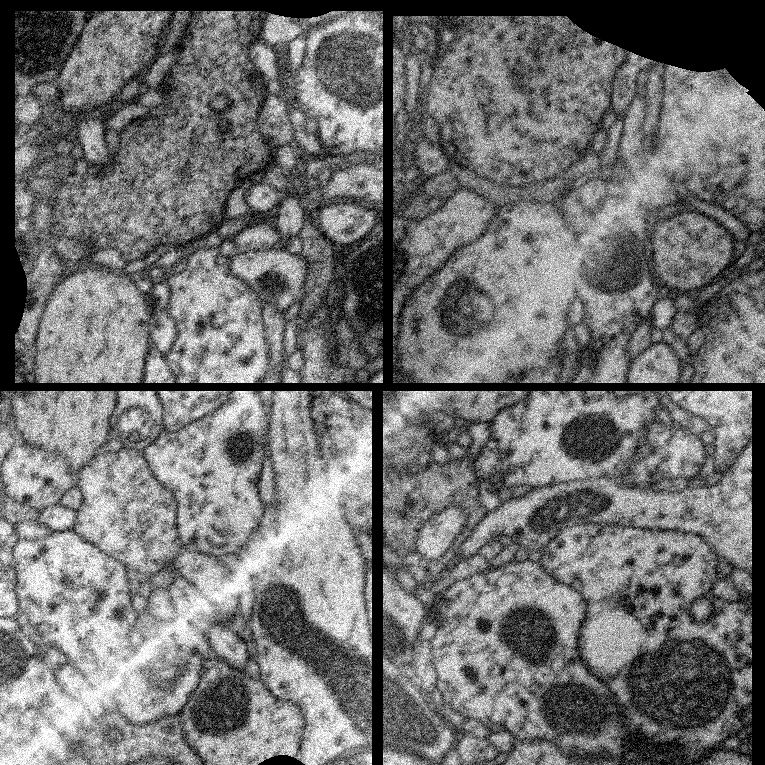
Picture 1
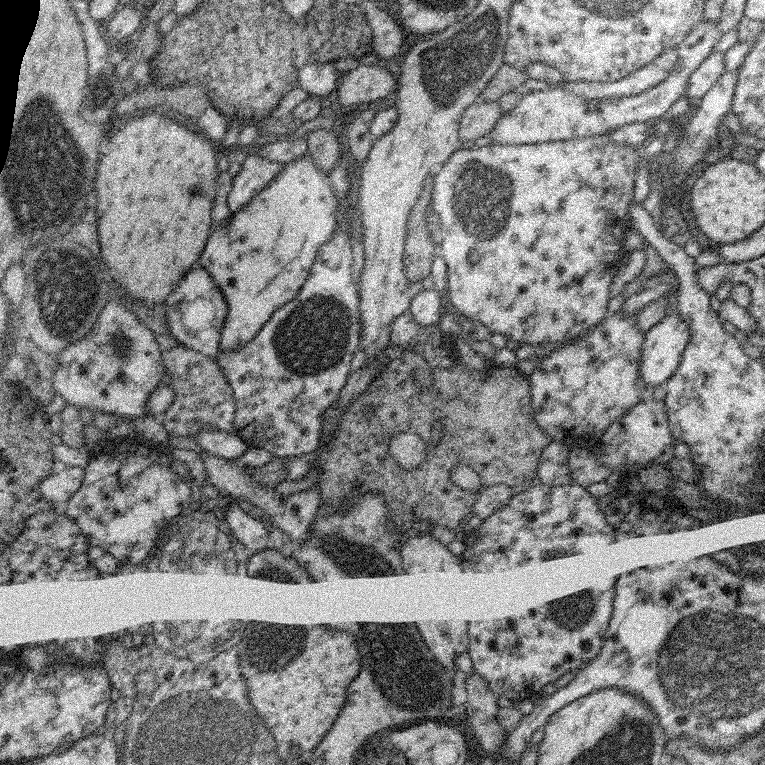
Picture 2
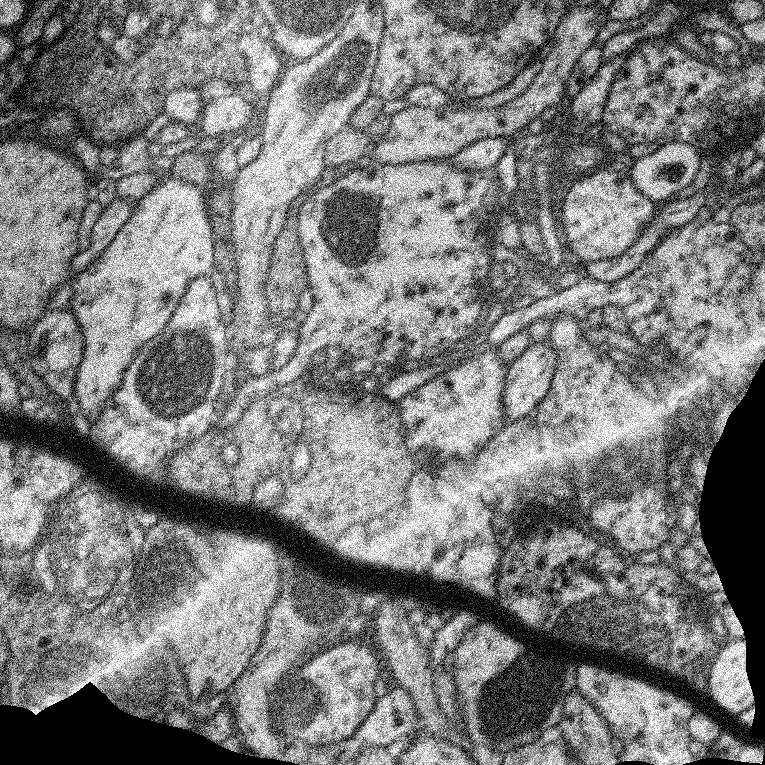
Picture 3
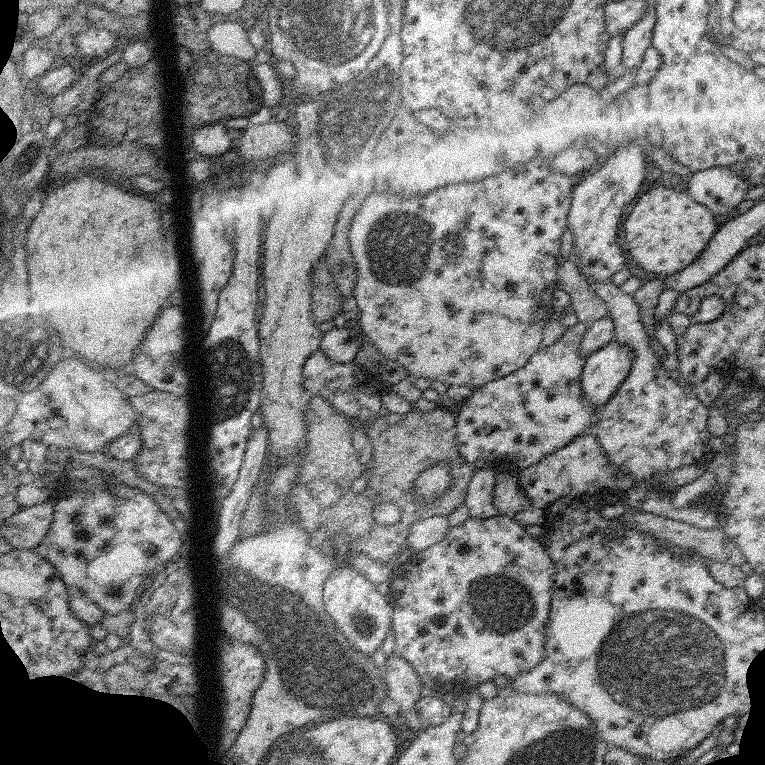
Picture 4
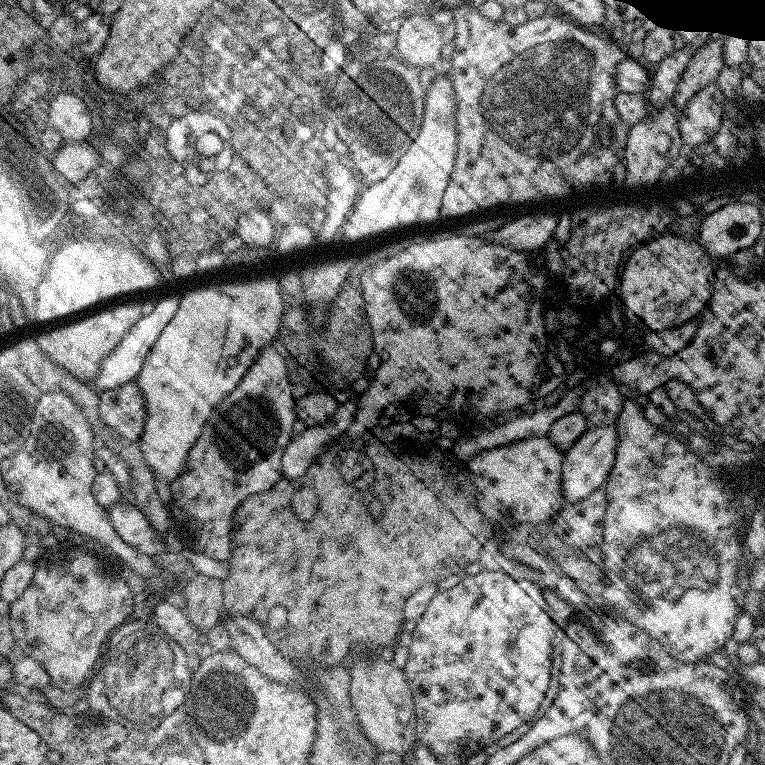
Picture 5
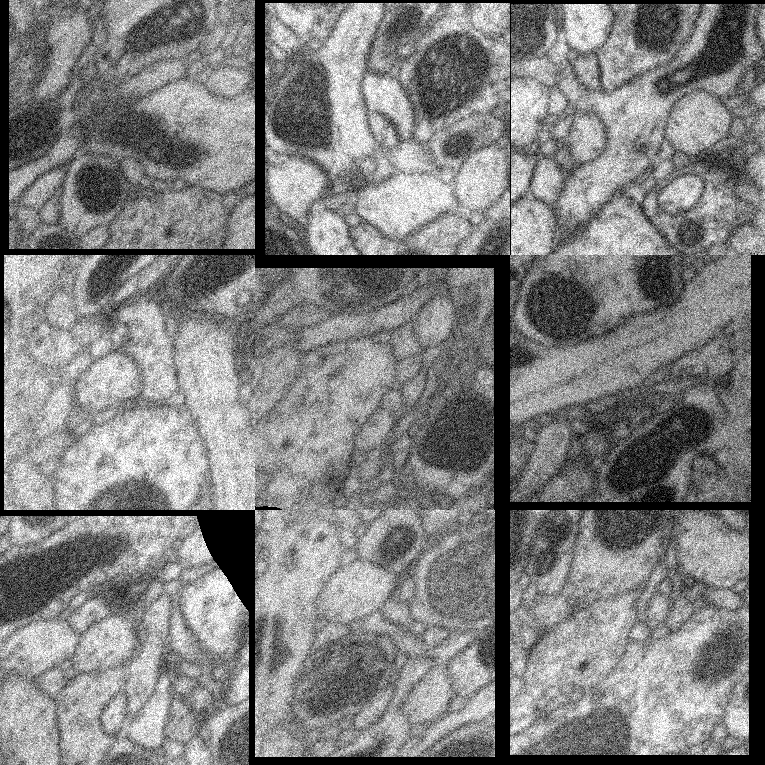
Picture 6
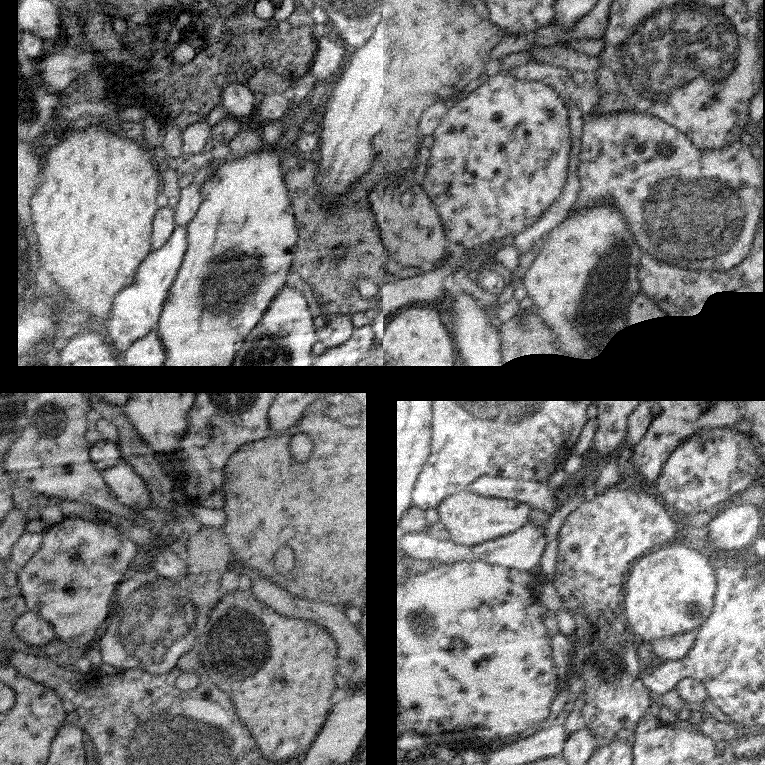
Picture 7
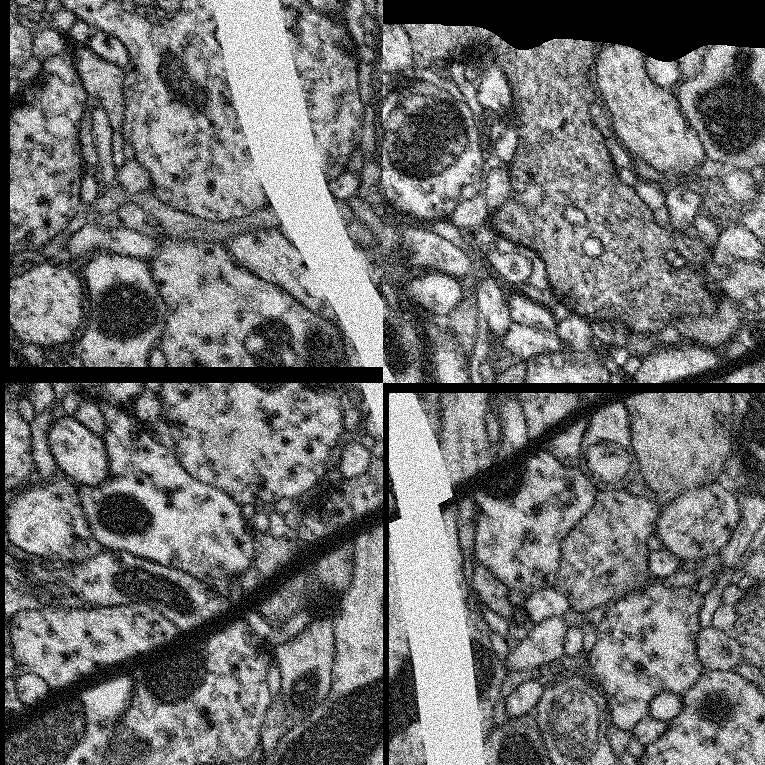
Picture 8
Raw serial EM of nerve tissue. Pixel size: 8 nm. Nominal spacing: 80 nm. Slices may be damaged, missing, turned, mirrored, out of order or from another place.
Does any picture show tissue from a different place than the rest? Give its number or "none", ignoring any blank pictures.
6

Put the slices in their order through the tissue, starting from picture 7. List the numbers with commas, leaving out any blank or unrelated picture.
7, 5, 3, 2, 4, 8, 1

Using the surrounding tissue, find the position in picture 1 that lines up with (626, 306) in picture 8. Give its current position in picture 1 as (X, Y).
(152, 225)

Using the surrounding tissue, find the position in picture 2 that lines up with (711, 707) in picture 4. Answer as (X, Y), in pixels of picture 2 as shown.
(764, 711)

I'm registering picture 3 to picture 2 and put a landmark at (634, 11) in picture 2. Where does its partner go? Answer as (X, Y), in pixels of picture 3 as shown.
(502, 21)

